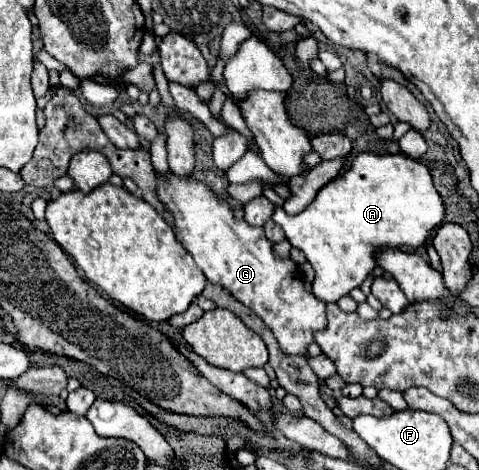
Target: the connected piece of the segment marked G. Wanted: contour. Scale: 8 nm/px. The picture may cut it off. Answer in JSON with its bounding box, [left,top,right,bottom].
[156,171,326,357]

